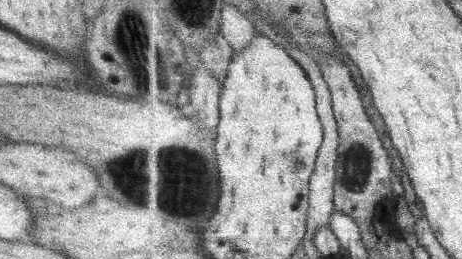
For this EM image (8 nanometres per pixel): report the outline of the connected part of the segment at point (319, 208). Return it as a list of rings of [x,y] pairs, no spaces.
[[[254,18],[252,21],[256,32],[260,33],[262,36],[269,38],[273,42],[276,42],[279,46],[284,48],[300,66],[307,72],[308,78],[312,81],[312,84],[315,85],[315,93],[317,94],[317,111],[319,112],[319,117],[321,118],[323,127],[324,127],[324,142],[319,150],[319,157],[317,158],[315,164],[314,174],[311,176],[311,200],[310,208],[308,209],[308,215],[310,217],[310,224],[308,224],[308,236],[310,240],[313,240],[314,235],[317,233],[317,230],[329,226],[332,220],[332,215],[335,213],[335,186],[336,186],[336,165],[339,159],[339,142],[340,142],[340,133],[338,128],[338,122],[336,122],[336,117],[334,114],[334,107],[332,102],[331,90],[329,89],[329,84],[326,82],[326,79],[323,77],[323,72],[319,64],[316,64],[316,61],[312,59],[311,54],[307,52],[300,52],[296,50],[296,46],[292,44],[292,41],[288,40],[285,36],[279,36],[278,32],[274,32],[268,23],[264,19]]]

